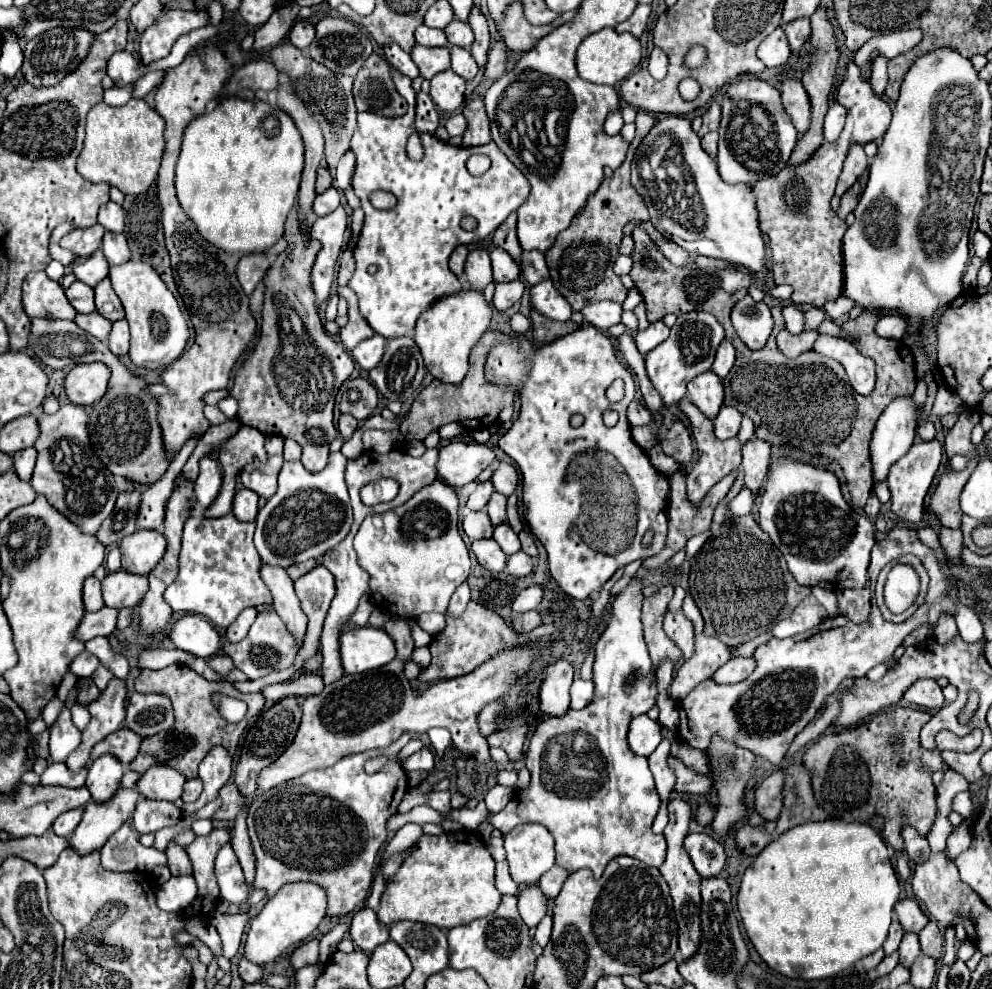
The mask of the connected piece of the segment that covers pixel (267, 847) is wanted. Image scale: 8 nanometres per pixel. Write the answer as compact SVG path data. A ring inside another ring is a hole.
M403 734L397 742L393 742L391 746L387 748L379 748L379 750L369 750L369 752L363 752L363 754L351 754L343 760L339 760L335 766L331 768L323 768L323 770L313 770L313 772L307 772L299 778L293 778L291 782L285 782L285 784L279 784L277 788L271 788L263 794L257 796L257 800L253 800L253 804L249 806L249 812L247 812L247 832L249 832L249 838L251 838L251 846L253 846L253 854L255 854L255 880L253 880L253 888L259 888L259 890L265 890L265 898L269 900L277 888L281 888L283 884L289 884L289 882L313 882L317 886L321 886L325 892L327 892L327 914L325 918L331 918L331 916L345 916L349 912L353 912L359 904L365 902L367 894L369 894L369 888L371 888L371 882L373 882L373 866L375 866L375 858L379 854L379 848L381 844L387 840L389 832L387 832L387 820L391 816L397 814L397 808L409 788L409 782L407 782L407 772L403 770L401 762L399 762L399 750L411 740L409 734ZM375 756L385 756L387 762L384 768L375 774L367 774L365 772L365 762L375 758Z

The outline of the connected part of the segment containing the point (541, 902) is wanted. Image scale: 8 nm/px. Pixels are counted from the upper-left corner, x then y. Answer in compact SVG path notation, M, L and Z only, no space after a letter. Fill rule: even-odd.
M529 886L519 894L519 914L523 918L523 922L533 928L539 924L539 920L547 914L547 898L543 896L541 888Z

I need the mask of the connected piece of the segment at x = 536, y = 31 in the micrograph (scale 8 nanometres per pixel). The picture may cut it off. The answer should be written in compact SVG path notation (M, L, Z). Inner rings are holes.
M513 2L507 6L505 10L505 20L497 24L497 30L499 34L503 36L503 42L507 44L507 48L511 50L531 50L543 36L547 36L551 30L555 30L557 26L565 24L565 22L571 22L573 18L577 16L577 10L575 12L565 12L561 14L559 22L553 22L553 24L547 24L547 26L533 26L525 20L523 16L523 6L521 2Z

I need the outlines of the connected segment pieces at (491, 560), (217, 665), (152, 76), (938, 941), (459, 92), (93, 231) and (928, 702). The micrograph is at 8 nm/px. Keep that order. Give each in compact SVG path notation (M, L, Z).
M489 538L489 540L475 540L471 544L471 548L473 548L475 556L477 556L477 562L483 568L487 568L491 572L503 572L507 556L503 554L503 550L499 548L499 544L493 538Z
M226 654L214 656L214 658L208 660L208 664L211 669L220 673L222 676L228 675L235 668L232 659Z
M149 72L143 78L139 78L139 82L135 82L135 88L133 88L133 98L145 98L159 84L161 78L163 78L163 72Z
M929 922L921 932L919 932L919 942L921 942L921 952L931 958L941 958L943 946L945 946L945 934L939 928L937 922Z
M451 68L431 78L431 98L443 112L457 110L465 100L465 80Z
M95 224L91 228L83 228L83 230L73 230L71 234L63 236L63 248L71 250L75 256L91 256L95 250L101 248L101 240L103 240L103 226Z
M919 678L917 682L913 682L907 688L903 698L909 704L915 704L915 706L921 706L921 708L929 708L929 710L939 710L945 704L941 686L933 678Z

